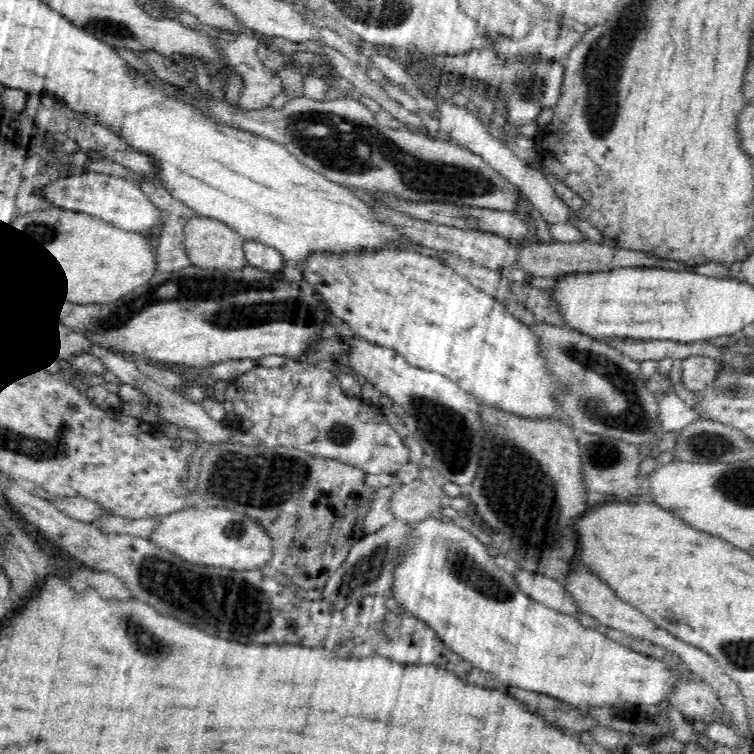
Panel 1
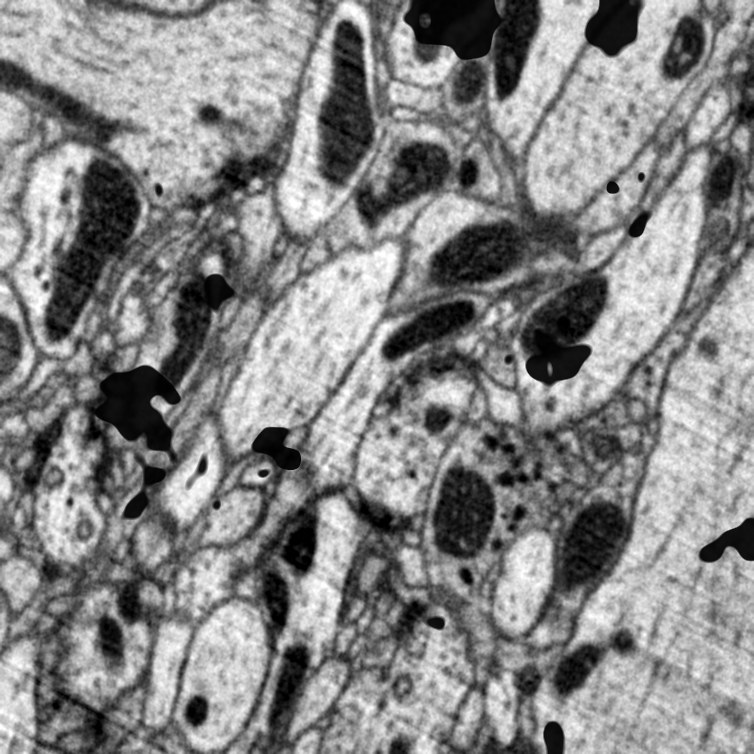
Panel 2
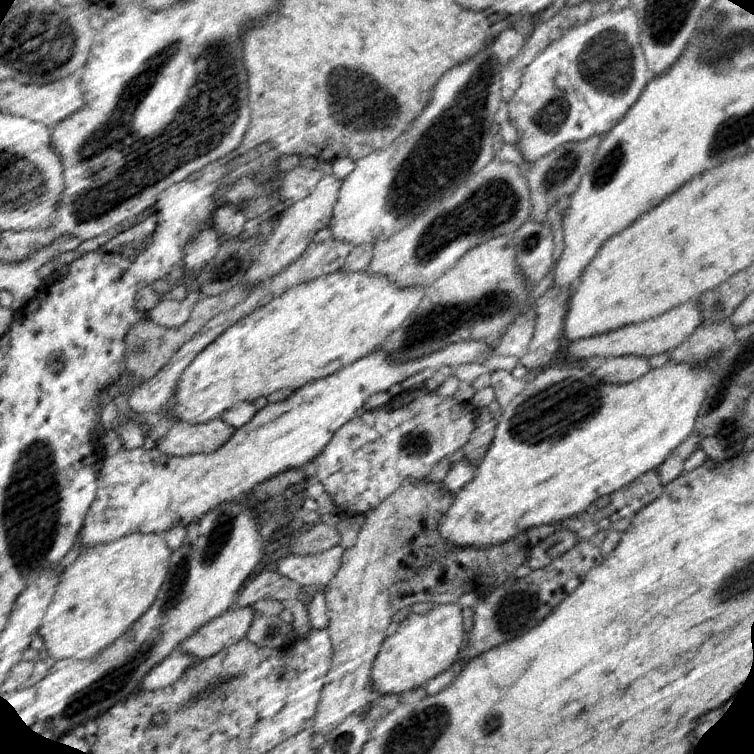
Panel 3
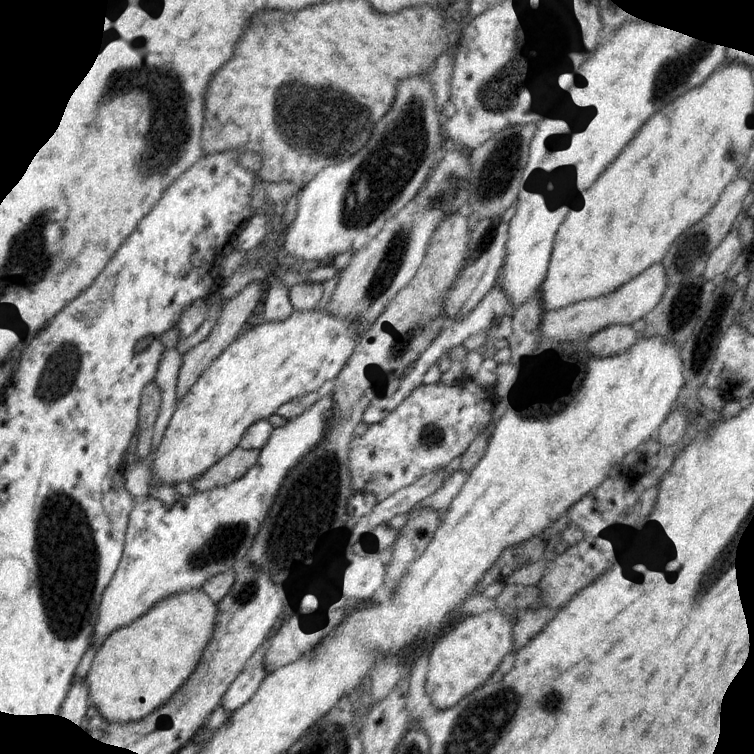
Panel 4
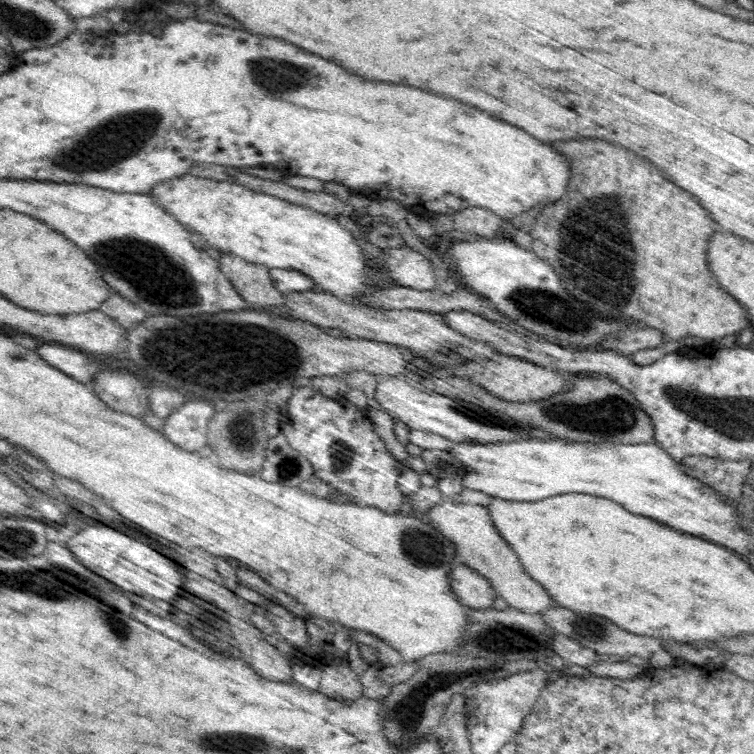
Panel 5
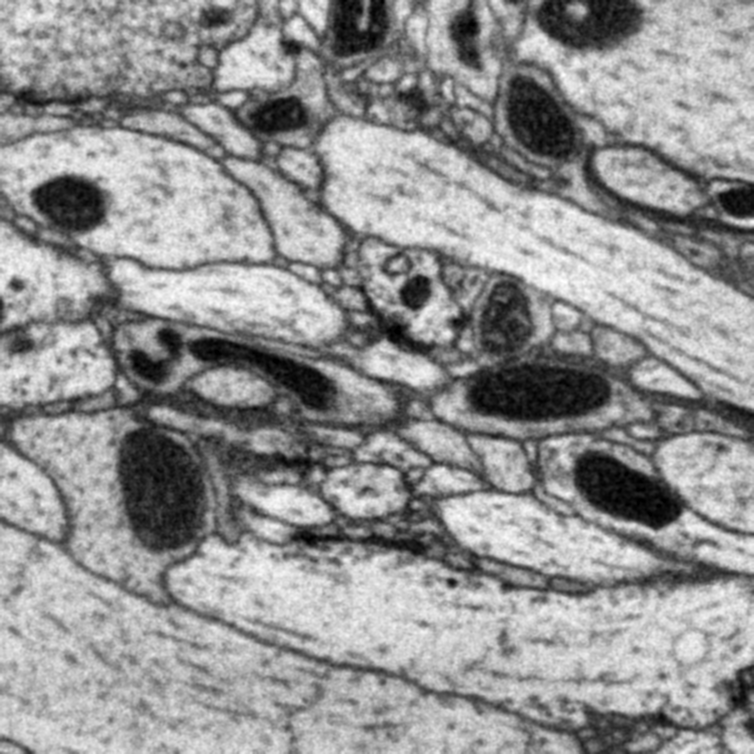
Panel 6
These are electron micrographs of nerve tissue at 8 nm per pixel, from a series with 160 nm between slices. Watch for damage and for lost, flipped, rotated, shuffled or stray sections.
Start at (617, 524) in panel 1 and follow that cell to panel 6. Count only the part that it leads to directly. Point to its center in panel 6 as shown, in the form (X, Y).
(122, 192)

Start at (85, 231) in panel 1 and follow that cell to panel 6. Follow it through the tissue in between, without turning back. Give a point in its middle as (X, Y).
(743, 488)

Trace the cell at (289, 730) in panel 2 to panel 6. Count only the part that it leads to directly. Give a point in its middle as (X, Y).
(615, 348)

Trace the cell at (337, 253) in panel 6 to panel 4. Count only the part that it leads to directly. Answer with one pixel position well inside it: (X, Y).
(630, 302)

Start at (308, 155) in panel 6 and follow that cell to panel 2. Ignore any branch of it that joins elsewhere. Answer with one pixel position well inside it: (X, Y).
(601, 246)

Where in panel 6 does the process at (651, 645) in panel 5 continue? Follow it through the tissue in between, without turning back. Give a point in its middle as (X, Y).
(170, 125)

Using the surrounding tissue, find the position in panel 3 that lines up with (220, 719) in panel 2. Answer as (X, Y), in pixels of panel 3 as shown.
(91, 622)

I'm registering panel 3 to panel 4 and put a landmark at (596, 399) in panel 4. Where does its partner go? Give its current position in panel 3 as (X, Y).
(588, 441)

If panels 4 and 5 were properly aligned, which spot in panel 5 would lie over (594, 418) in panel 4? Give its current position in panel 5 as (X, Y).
(410, 595)

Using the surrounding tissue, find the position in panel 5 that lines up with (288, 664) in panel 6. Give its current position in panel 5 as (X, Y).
(472, 92)

